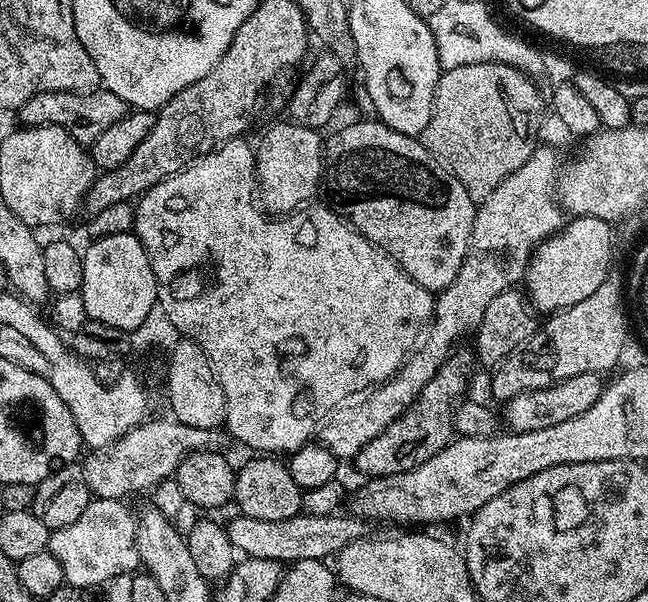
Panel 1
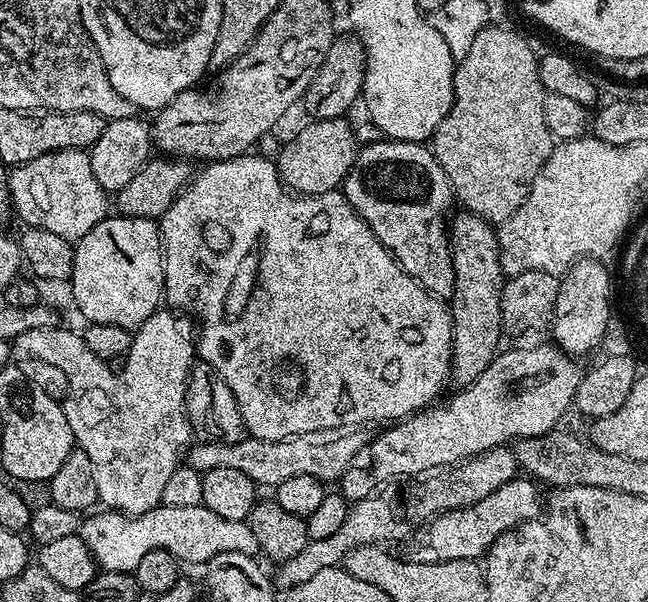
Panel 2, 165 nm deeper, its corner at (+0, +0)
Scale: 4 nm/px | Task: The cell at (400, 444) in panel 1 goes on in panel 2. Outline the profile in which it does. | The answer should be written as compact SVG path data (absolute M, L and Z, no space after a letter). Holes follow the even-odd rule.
M467 210L457 211L448 225L448 241L454 262L454 290L450 297L452 313L450 380L453 385L456 383L457 389L467 388L474 383L502 348L500 307L506 277L500 265L500 247L496 234L497 229L493 225Z

